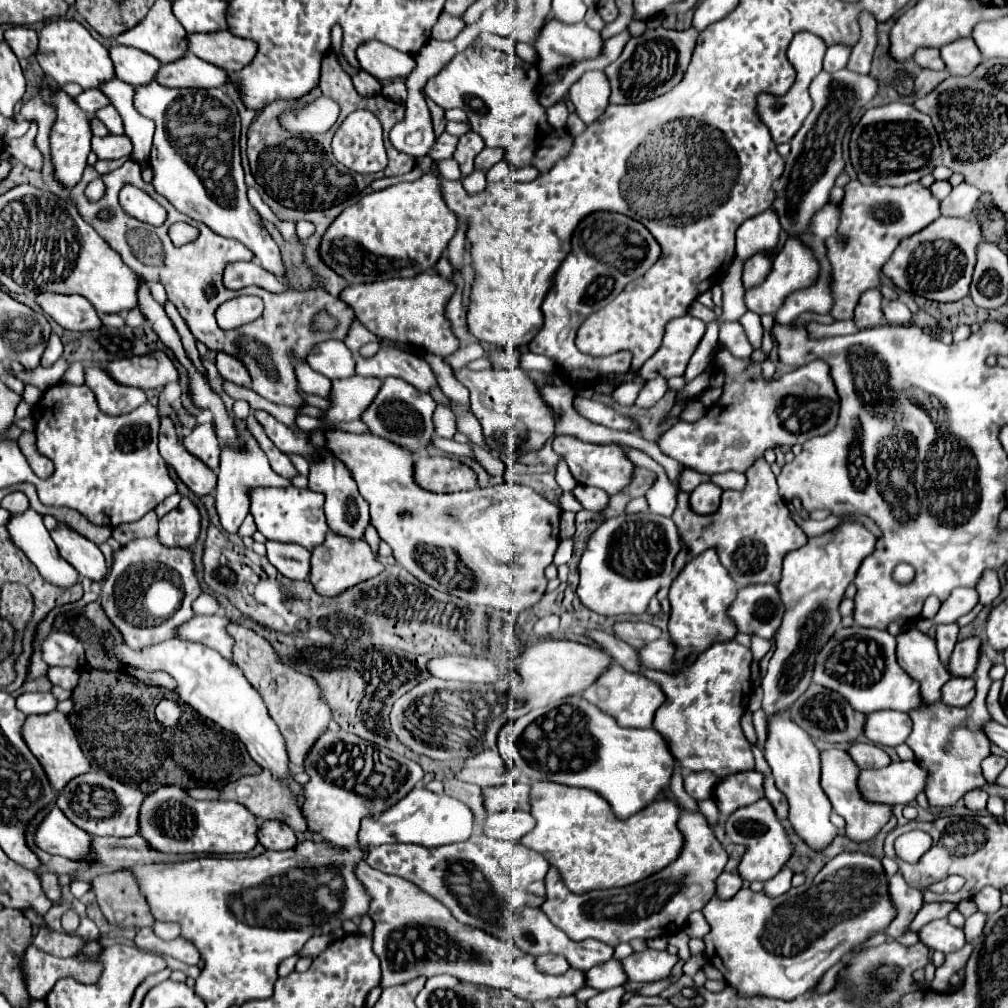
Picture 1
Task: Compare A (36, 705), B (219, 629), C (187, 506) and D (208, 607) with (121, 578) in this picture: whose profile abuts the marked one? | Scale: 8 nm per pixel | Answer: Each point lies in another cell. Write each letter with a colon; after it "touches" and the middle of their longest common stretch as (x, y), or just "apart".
A: apart
B: touches (183, 623)
C: touches (170, 546)
D: touches (192, 602)

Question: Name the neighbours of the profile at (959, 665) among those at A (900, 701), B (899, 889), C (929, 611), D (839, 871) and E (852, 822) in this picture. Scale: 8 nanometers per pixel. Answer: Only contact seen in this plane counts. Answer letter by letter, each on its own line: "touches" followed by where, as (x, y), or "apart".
A: apart
B: apart
C: apart
D: apart
E: apart

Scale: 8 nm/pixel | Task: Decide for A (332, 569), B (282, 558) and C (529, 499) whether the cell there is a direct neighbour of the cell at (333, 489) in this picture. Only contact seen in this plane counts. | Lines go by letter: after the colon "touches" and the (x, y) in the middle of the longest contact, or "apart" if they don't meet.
A: touches (344, 534)
B: apart
C: touches (350, 471)

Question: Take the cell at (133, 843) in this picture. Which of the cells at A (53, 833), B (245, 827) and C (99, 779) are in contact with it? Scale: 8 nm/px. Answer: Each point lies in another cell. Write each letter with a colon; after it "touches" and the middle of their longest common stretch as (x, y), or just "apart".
A: touches (93, 846)
B: touches (164, 851)
C: touches (116, 836)

